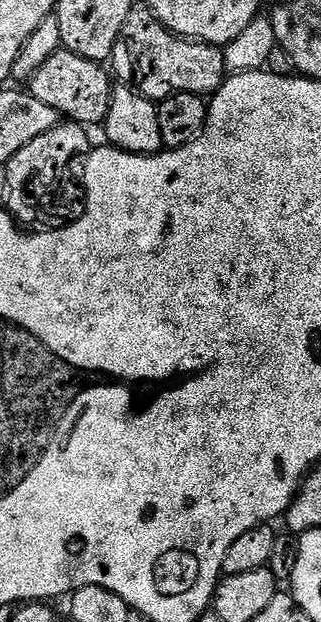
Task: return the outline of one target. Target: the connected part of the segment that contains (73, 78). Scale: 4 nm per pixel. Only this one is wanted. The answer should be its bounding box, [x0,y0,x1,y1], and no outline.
[27,47,114,127]

